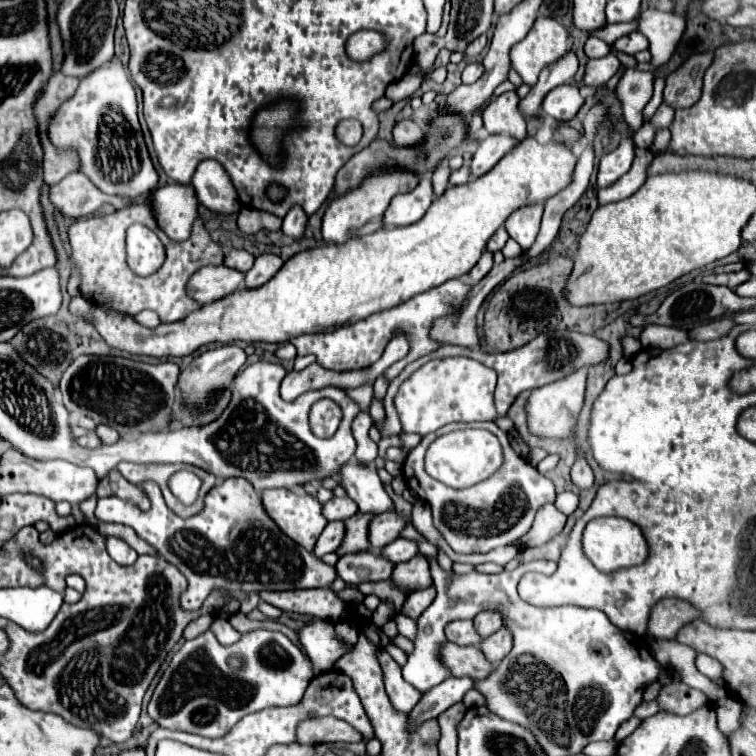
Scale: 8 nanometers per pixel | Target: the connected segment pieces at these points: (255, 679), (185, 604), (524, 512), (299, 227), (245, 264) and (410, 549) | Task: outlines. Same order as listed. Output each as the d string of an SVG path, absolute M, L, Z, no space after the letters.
M208 630L184 642L170 660L150 702L152 720L162 728L218 738L246 714L270 706L296 706L312 678L310 660L282 632L254 630L236 644L222 646Z
M228 478L216 484L206 494L202 512L192 518L180 518L174 514L166 506L158 484L146 482L140 486L152 500L148 512L138 510L132 502L124 502L118 496L108 496L98 500L96 516L102 522L116 522L134 528L134 532L150 542L162 558L180 568L188 578L188 588L180 594L180 606L186 612L198 610L212 588L242 592L330 588L336 580L334 566L324 564L276 528L276 524L266 516L260 496L248 480Z
M496 426L496 430L492 428L492 434L496 434L496 438L502 444L504 462L502 462L500 470L496 470L490 478L486 478L470 488L454 490L426 474L425 454L428 446L438 438L436 432L424 436L416 446L416 450L412 450L404 462L404 476L408 480L408 486L418 494L420 500L424 500L432 508L434 526L438 528L438 532L444 536L444 540L448 542L448 546L454 552L462 552L462 554L490 552L498 546L512 544L514 540L518 540L518 536L524 536L526 530L530 530L536 510L546 502L554 502L554 498L556 498L554 482L550 478L544 478L536 468L532 468L528 464L528 460L522 460L522 458L528 458L530 448L518 436L518 432L510 430L506 436L506 432L502 432Z
M292 206L290 212L286 214L286 218L282 220L282 232L294 240L300 240L304 236L304 230L306 230L306 222L308 222L308 216L302 212L302 208L298 206Z
M230 250L224 256L224 266L240 270L240 272L248 272L252 268L252 264L254 264L254 256L246 250Z
M398 538L394 542L390 542L386 548L380 550L380 556L398 564L398 562L406 562L410 558L414 558L418 554L418 546L410 540L404 540L404 538Z

